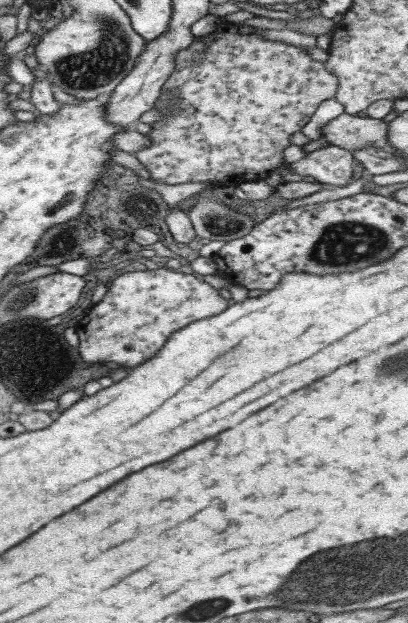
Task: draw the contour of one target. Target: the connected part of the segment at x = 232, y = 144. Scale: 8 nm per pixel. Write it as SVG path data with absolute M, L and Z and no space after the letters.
M221 21L213 32L201 38L193 37L193 44L176 55L175 69L163 84L153 108L181 111L171 119L165 119L167 115L164 115L164 119L151 123L153 132L147 136L153 143L135 155L153 179L169 185L212 182L235 186L247 180L263 179L271 173L287 175L292 169L283 158L283 150L292 144L291 135L301 132L321 101L335 97L337 86L335 74L323 62L313 60L303 46L271 42L261 29Z

